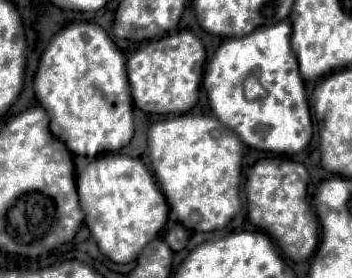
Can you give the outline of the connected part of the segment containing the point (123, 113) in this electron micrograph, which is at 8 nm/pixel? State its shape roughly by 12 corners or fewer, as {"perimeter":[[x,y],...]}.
{"perimeter":[[66,24],[35,75],[75,155],[133,137],[125,57],[103,27]]}

